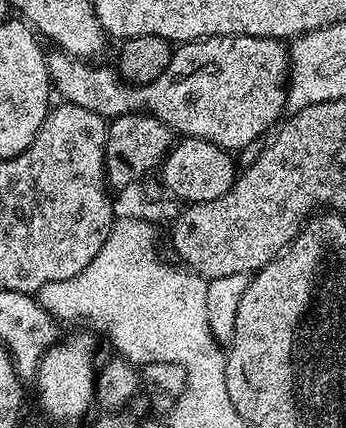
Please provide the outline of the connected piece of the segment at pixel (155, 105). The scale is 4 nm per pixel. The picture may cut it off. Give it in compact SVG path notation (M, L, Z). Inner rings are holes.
M214 35L211 39L196 39L192 43L183 43L173 48L170 56L170 64L168 69L164 69L164 73L160 73L160 77L156 77L156 81L151 83L143 83L141 85L131 85L125 79L116 74L115 68L110 67L94 67L93 62L85 59L77 59L75 55L68 55L65 51L57 49L51 50L46 56L46 64L48 65L48 73L50 81L55 92L62 94L61 98L65 102L72 105L80 105L80 109L92 109L92 113L102 116L103 119L109 121L111 119L119 119L122 115L137 115L145 113L154 115L162 123L167 123L170 130L182 137L191 139L203 139L209 143L216 144L225 151L233 151L232 149L242 149L254 142L262 133L267 133L277 124L276 119L283 114L286 105L286 89L289 82L289 50L287 46L277 39L257 38L254 35Z

